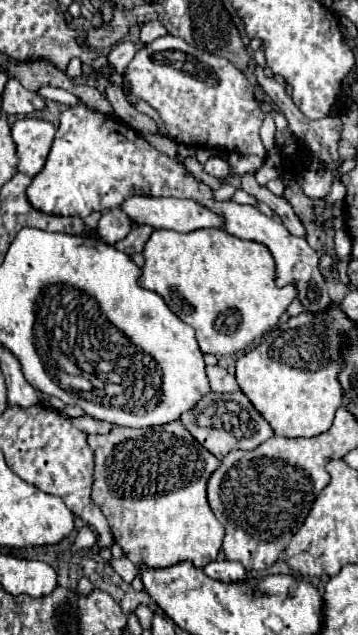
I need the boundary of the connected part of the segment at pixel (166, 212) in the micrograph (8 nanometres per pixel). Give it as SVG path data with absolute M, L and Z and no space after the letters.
M129 197L121 209L135 223L151 225L153 229L173 229L189 233L203 227L221 227L223 219L191 199L179 197Z

